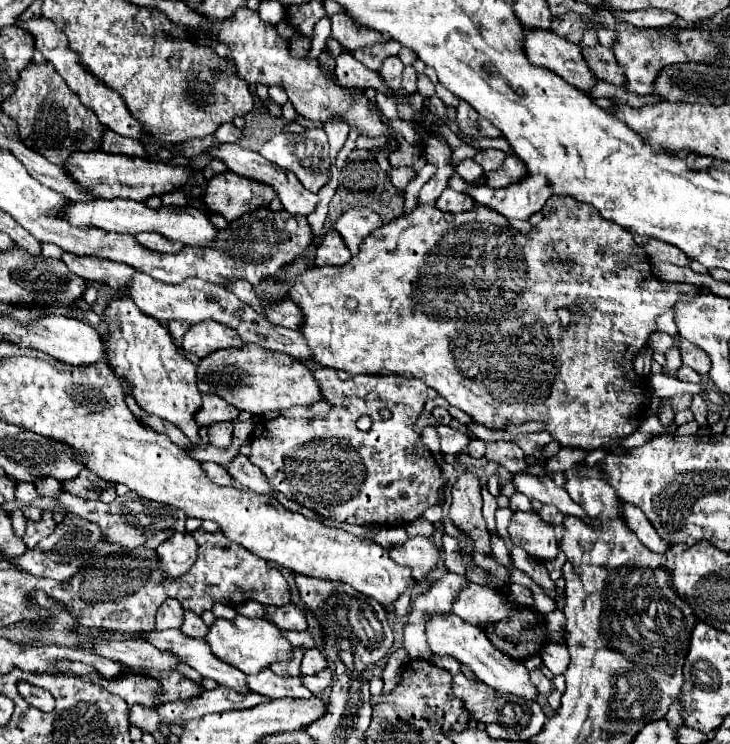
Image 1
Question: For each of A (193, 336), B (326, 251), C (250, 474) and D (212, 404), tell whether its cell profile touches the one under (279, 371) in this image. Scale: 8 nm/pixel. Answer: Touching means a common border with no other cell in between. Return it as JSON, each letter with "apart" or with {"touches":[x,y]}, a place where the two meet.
{"A":{"touches":[222,347]},"B":"apart","C":"apart","D":{"touches":[222,399]}}

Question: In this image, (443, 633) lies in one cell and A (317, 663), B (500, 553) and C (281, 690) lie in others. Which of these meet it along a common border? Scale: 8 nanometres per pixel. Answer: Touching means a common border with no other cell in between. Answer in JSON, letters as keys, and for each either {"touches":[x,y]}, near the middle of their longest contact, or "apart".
{"A":"apart","B":"apart","C":"apart"}

